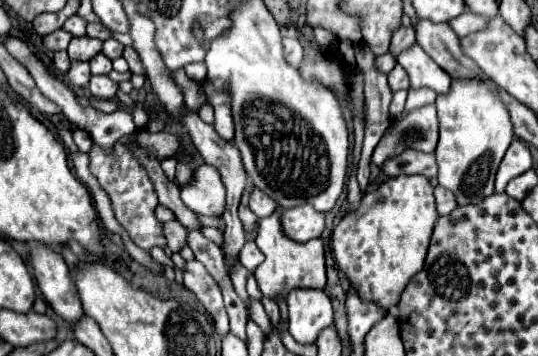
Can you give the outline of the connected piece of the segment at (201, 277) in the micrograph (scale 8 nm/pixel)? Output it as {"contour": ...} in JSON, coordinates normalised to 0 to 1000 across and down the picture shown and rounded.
{"contour":[[[364,728],[346,733],[342,801],[383,862],[383,874],[390,879],[390,890],[401,907],[401,930],[409,941],[420,941],[424,935],[424,885],[420,885],[420,868],[416,868],[416,846],[413,846],[409,812],[405,812],[401,789],[387,772],[383,750],[372,733],[364,733]]]}

